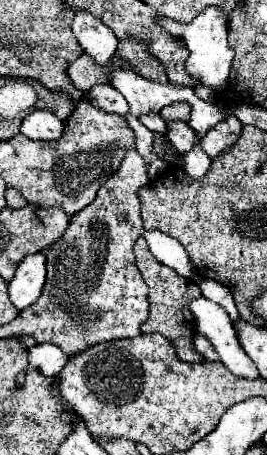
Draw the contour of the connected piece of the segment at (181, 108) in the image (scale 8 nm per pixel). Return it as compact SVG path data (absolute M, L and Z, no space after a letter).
M183 101L171 103L171 105L167 105L161 111L161 117L163 117L165 123L169 123L169 121L183 121L183 123L187 123L189 117L191 117L191 105L183 103Z

